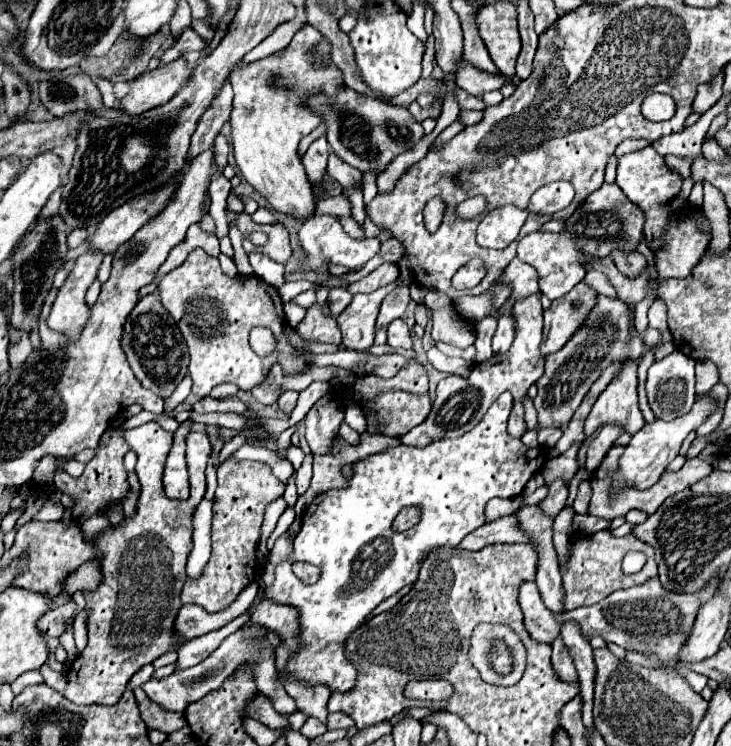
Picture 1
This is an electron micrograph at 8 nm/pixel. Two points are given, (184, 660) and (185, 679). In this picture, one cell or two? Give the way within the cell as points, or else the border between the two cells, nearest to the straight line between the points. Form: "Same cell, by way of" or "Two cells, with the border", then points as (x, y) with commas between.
Two cells, with the border (176, 671), (185, 670), (200, 664), (214, 650), (217, 650), (230, 634), (244, 628)

